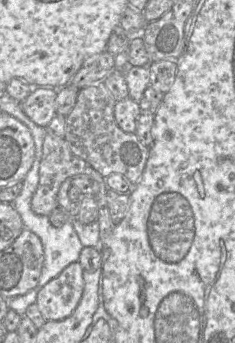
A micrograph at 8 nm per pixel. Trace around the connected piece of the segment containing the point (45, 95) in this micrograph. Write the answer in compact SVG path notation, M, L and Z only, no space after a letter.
M33 87L21 102L24 114L40 127L46 128L56 114L58 89Z

